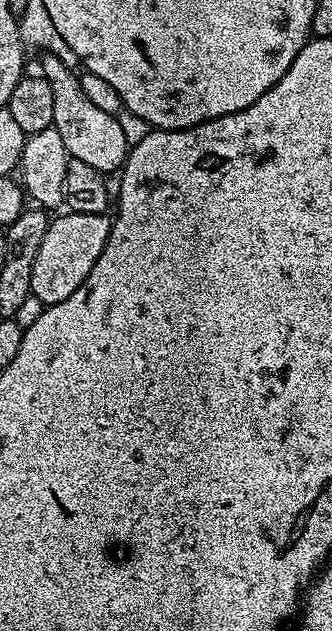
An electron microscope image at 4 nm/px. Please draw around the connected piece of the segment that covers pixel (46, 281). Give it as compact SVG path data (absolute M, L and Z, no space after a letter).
M62 212L59 218L55 217L48 232L44 232L40 252L36 252L36 260L32 264L31 295L39 297L45 307L68 300L68 296L84 284L96 260L100 260L100 252L104 252L104 244L110 235L110 224L111 219L106 214Z

